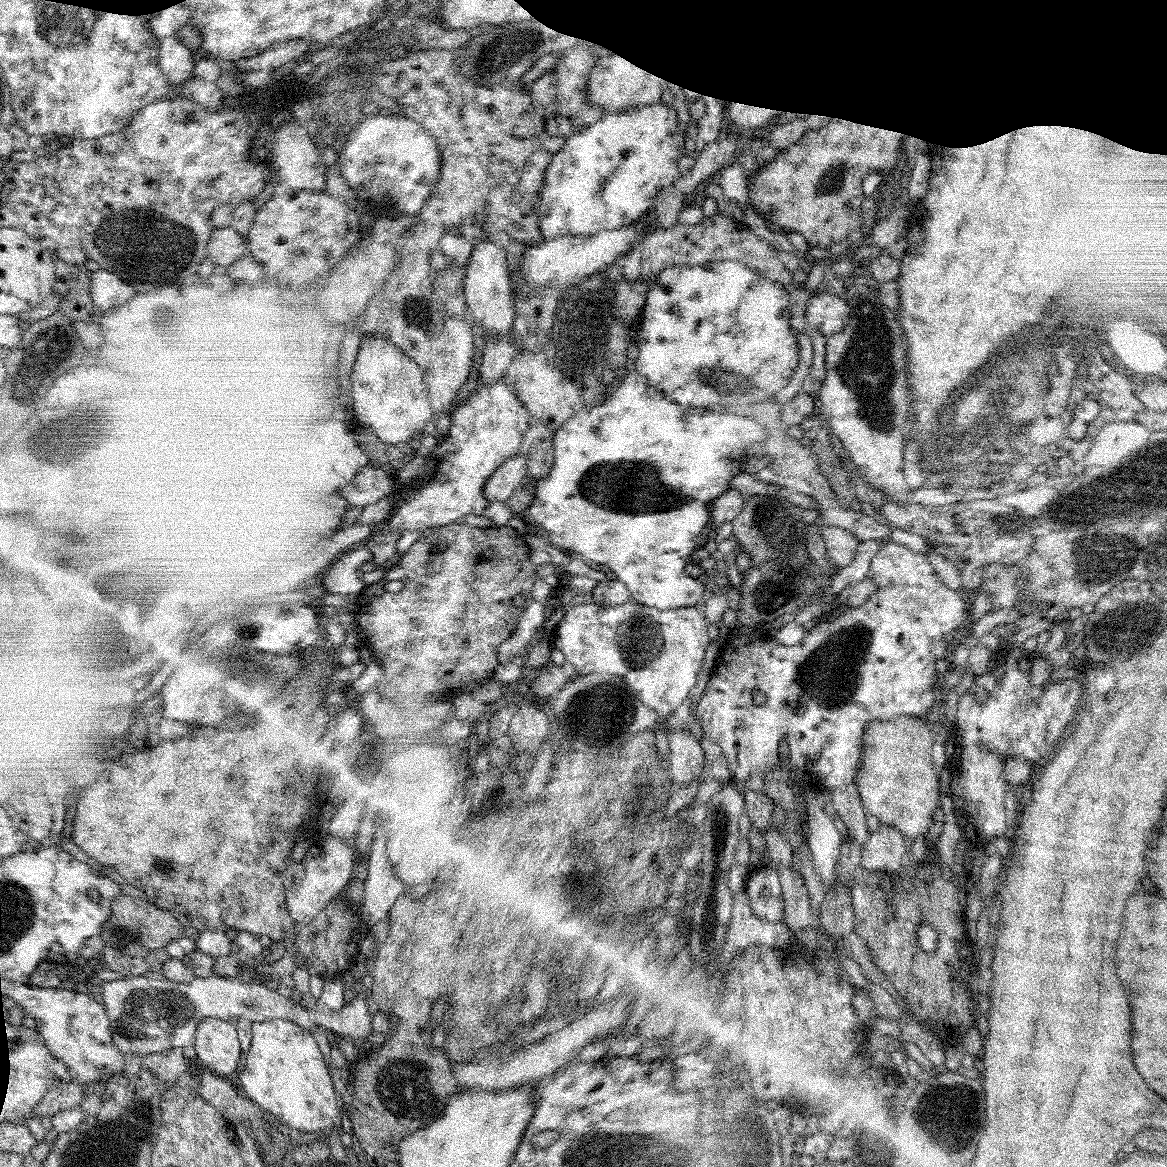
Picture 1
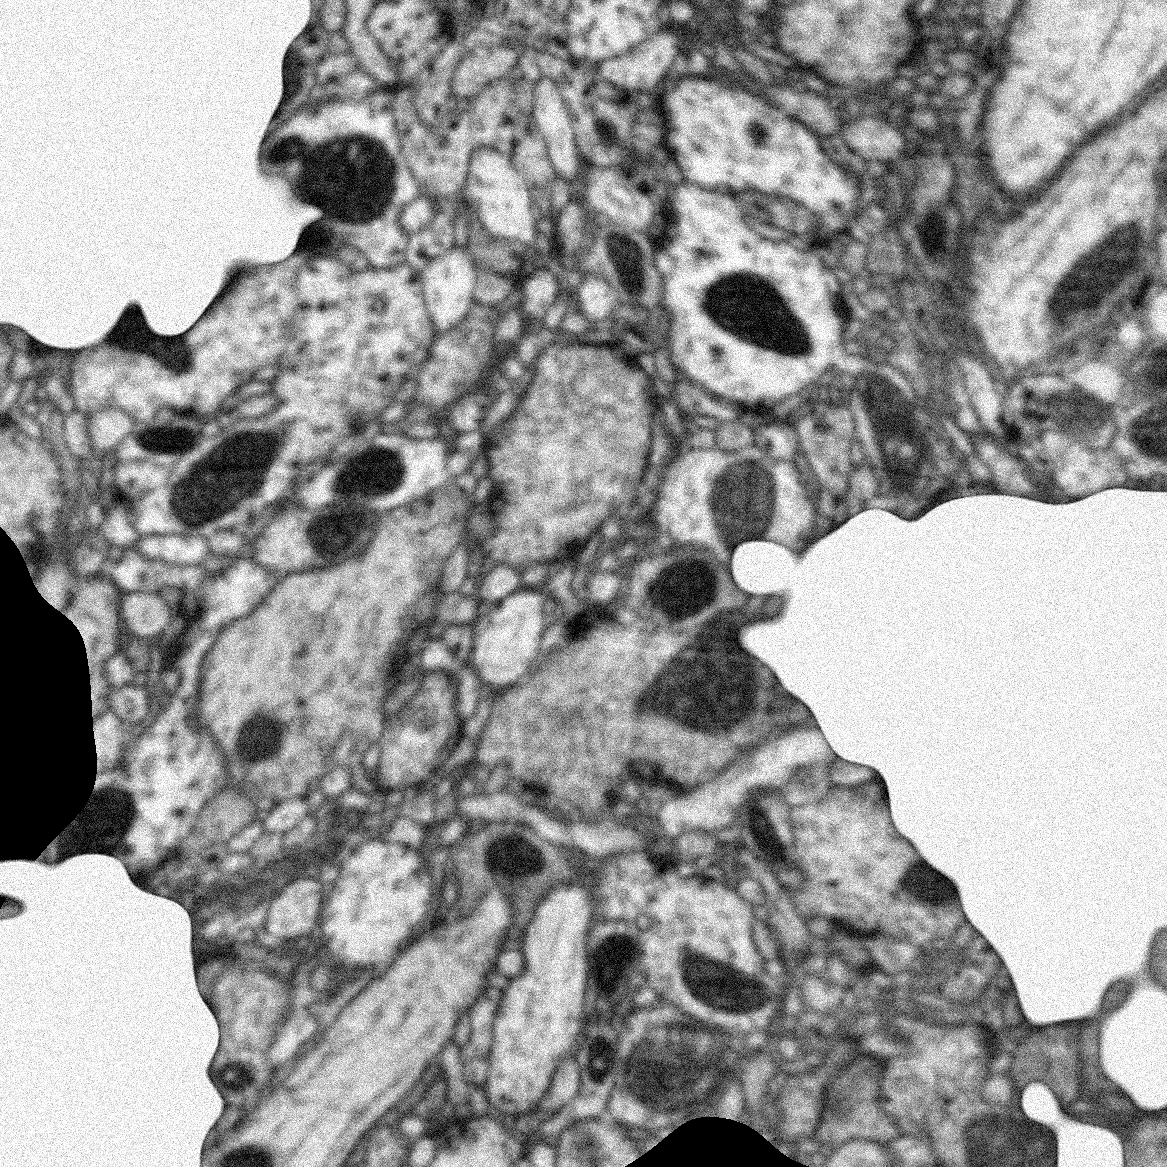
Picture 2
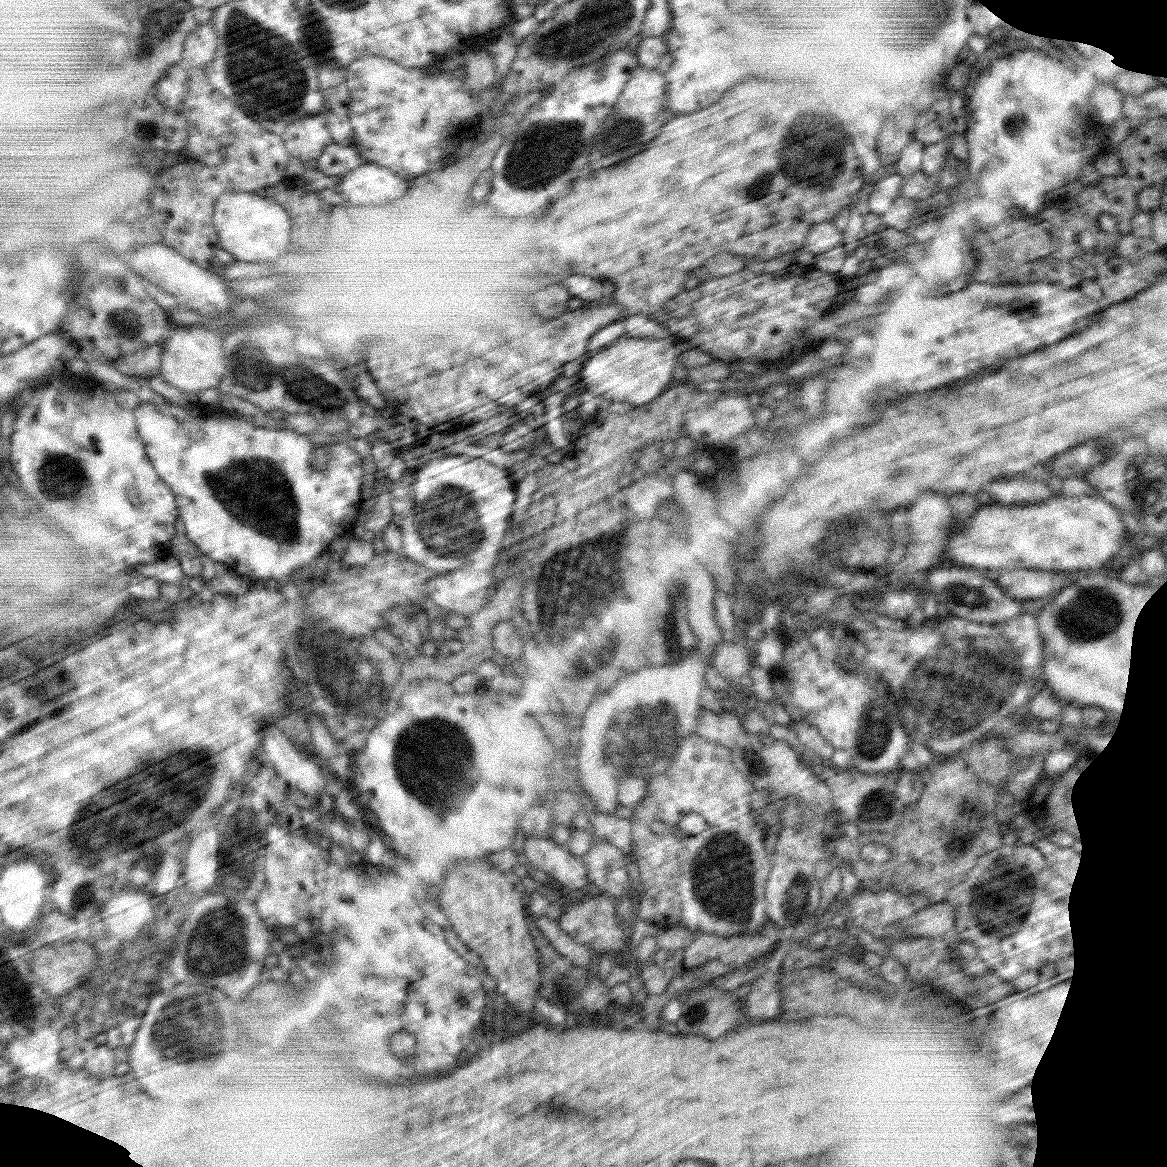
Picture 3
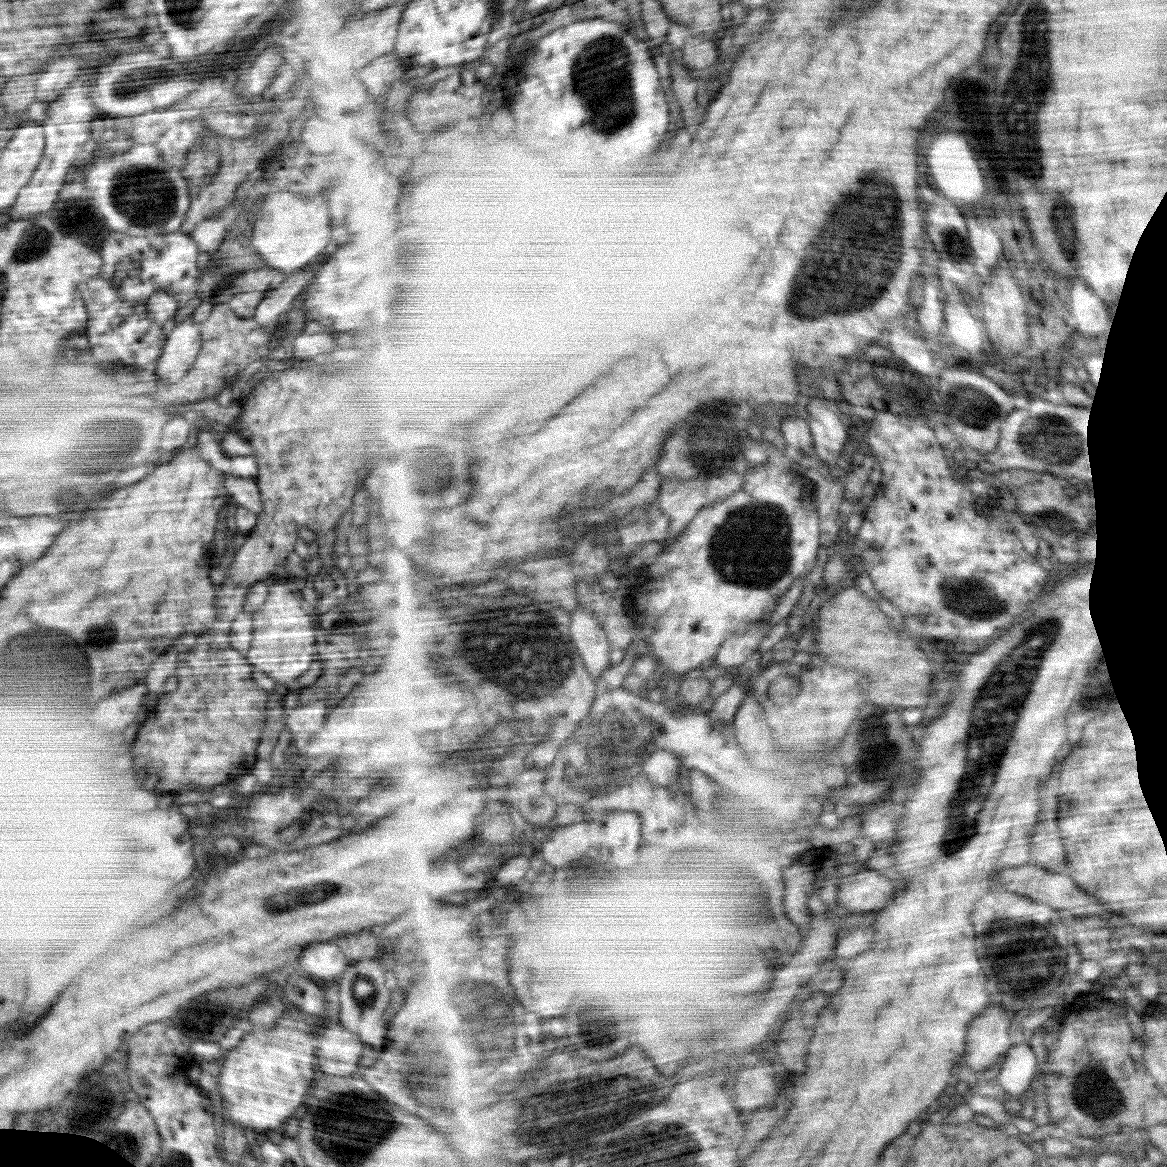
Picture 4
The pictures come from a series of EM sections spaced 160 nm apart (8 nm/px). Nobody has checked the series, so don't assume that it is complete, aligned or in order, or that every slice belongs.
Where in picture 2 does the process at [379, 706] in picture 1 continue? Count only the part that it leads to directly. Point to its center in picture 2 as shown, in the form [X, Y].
[499, 583]

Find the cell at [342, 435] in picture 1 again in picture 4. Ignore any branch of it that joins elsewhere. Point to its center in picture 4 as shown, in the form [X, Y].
[182, 347]

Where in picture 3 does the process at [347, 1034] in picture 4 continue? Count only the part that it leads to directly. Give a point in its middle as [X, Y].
[1025, 584]

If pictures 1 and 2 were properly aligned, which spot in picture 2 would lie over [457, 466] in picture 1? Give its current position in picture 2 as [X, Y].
[563, 267]

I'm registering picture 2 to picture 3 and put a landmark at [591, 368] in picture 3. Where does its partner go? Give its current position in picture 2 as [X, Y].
[531, 595]

